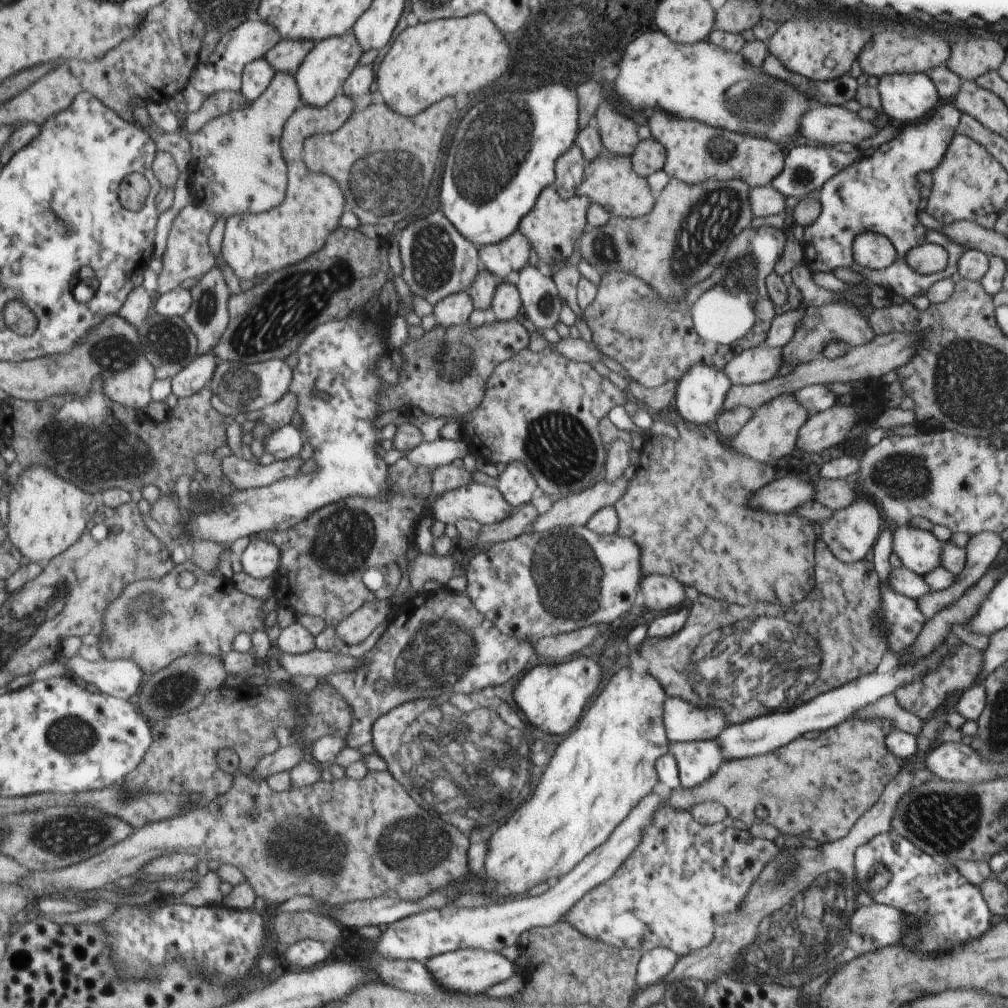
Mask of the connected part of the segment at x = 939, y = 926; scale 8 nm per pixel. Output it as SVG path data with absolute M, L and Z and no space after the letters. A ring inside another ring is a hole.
M890 830L877 834L872 840L856 849L854 862L860 889L867 890L874 903L896 907L896 910L905 915L905 920L911 923L913 929L900 938L897 943L900 946L924 954L940 954L964 942L970 943L990 930L992 914L986 906L986 898L982 898L983 894L980 894L980 886L971 884L950 861L942 861L935 856L927 855L898 833ZM876 863L886 865L893 876L888 886L881 891L872 891L867 886L871 868Z

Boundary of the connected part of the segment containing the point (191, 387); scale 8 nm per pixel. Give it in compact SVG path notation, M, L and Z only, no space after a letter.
M214 351L198 355L190 366L174 377L174 393L180 398L190 398L190 396L202 392L215 380L220 366L218 359L220 360Z

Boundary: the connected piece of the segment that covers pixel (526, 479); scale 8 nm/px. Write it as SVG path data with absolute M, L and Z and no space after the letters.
M509 462L498 478L497 489L514 509L521 504L530 502L532 494L536 490L537 480L532 474L532 470L523 462Z

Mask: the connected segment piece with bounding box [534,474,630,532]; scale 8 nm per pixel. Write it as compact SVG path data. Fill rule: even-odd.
M622 474L613 481L600 479L586 490L554 499L550 510L537 516L534 531L585 525L601 508L615 505L626 494L629 482Z

